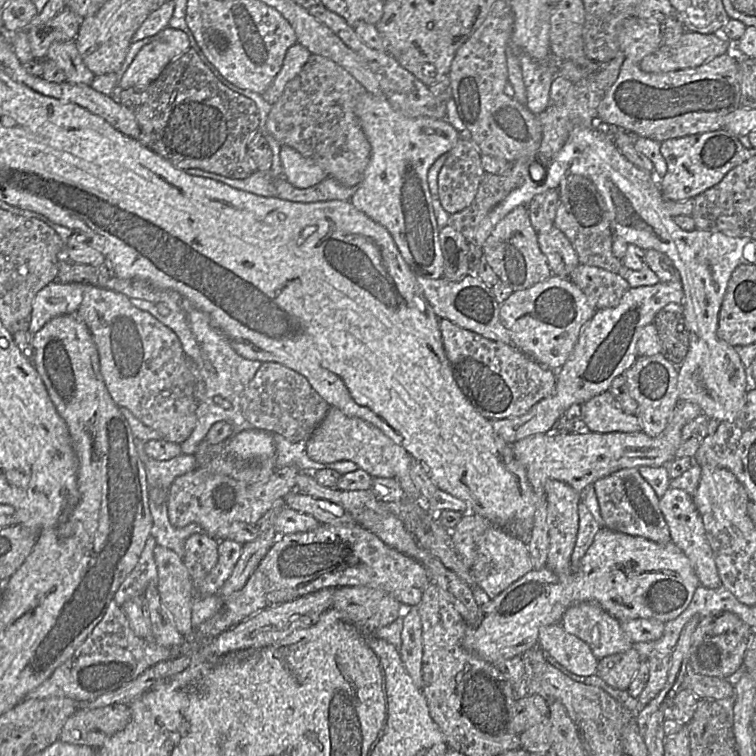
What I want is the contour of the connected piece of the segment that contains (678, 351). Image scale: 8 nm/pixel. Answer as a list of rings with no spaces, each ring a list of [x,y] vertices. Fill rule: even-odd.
[[[669,304],[660,310],[652,323],[661,343],[661,354],[673,365],[679,366],[689,349],[689,330],[682,314],[681,304]]]

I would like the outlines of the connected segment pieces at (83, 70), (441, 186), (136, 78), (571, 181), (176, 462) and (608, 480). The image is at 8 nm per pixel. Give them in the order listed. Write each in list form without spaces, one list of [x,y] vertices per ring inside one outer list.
[[[75,39],[52,44],[46,59],[64,72],[66,82],[90,86],[95,80],[96,76],[86,67],[78,52]]]
[[[460,138],[445,154],[438,177],[438,196],[442,208],[451,215],[472,204],[485,174],[482,153],[469,138]]]
[[[170,27],[163,29],[154,41],[138,52],[123,74],[119,86],[128,89],[152,83],[172,60],[189,48],[190,42],[186,33]]]
[[[569,175],[560,182],[556,190],[559,202],[554,226],[570,241],[579,263],[617,273],[623,264],[612,253],[613,233],[609,226],[608,212],[595,185],[583,176]]]
[[[180,454],[169,460],[149,460],[145,464],[148,485],[168,490],[172,482],[196,469],[194,454]]]
[[[637,468],[618,470],[595,481],[592,487],[599,504],[603,528],[661,544],[670,541],[669,528],[659,508],[659,498]]]

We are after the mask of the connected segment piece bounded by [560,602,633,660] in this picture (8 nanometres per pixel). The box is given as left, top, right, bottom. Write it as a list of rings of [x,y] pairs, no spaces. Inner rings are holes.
[[[594,602],[571,606],[560,620],[560,625],[567,633],[587,643],[597,660],[633,648],[620,622]]]

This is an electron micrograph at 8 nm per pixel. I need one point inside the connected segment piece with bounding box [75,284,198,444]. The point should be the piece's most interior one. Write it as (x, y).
(145, 369)

